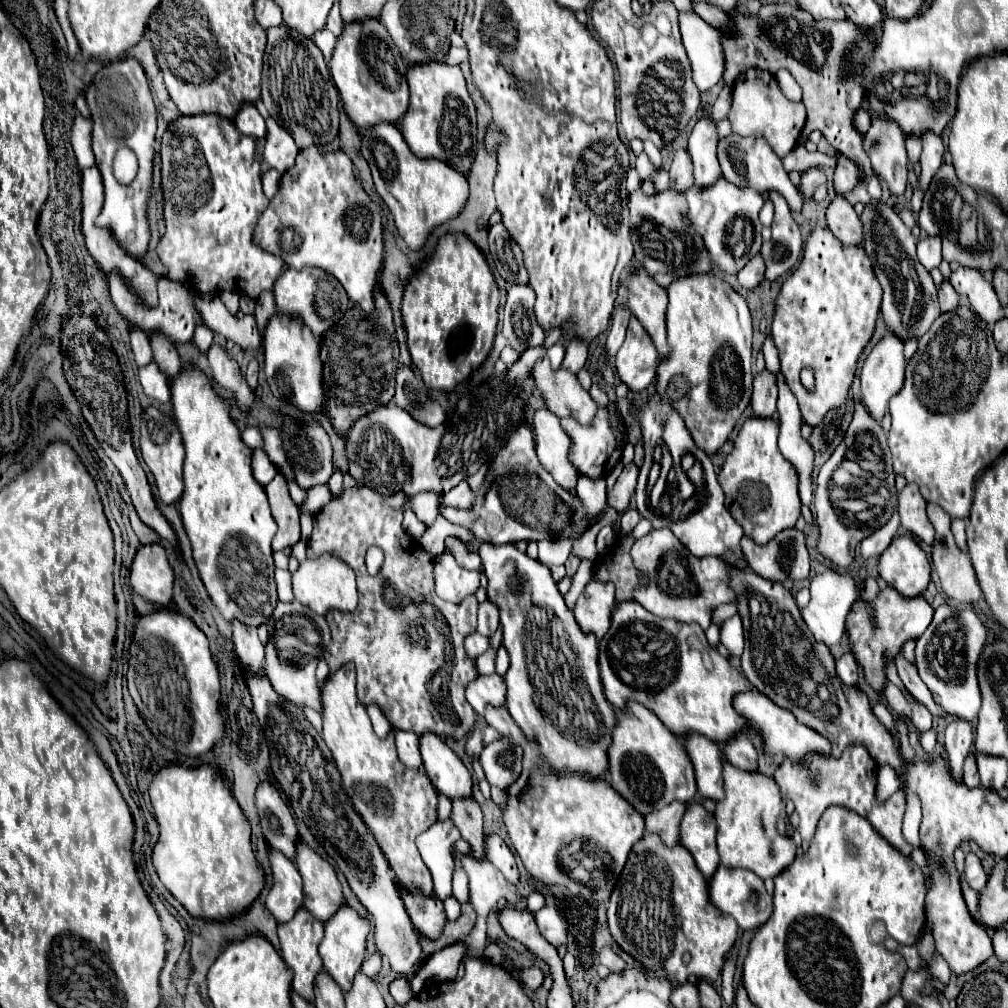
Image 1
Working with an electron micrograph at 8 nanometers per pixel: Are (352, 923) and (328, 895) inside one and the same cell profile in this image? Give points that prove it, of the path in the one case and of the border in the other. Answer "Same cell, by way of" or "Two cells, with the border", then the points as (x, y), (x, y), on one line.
Two cells, with the border (324, 923), (329, 918), (331, 918), (331, 916), (335, 914), (335, 912), (344, 903)

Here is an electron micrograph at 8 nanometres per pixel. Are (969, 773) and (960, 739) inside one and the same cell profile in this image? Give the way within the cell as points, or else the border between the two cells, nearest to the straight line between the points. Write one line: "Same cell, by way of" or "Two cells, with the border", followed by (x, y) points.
Two cells, with the border (962, 781), (962, 767), (964, 766), (967, 756), (973, 750)

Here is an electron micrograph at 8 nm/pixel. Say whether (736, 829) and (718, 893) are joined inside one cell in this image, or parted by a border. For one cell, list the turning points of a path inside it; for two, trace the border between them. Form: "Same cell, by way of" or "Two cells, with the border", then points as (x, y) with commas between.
Two cells, with the border (720, 865), (725, 865), (729, 868), (750, 870), (751, 872), (757, 874), (759, 878), (762, 878), (764, 880)

